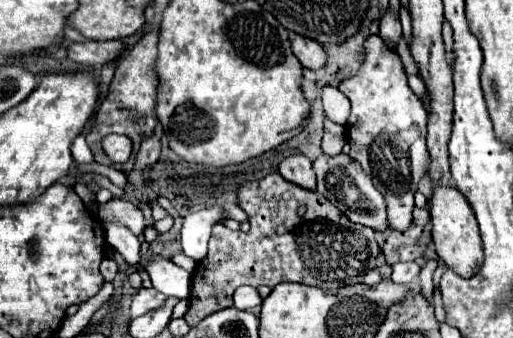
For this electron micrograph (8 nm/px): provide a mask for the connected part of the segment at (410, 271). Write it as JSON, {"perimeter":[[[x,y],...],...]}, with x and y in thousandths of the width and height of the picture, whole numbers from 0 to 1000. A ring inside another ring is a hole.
{"perimeter":[[[813,772],[770,778],[770,784],[766,784],[762,825],[766,825],[766,831],[774,831],[774,837],[801,837],[801,831],[809,831],[809,825],[813,825],[817,796],[821,796],[821,778],[813,778]]]}

